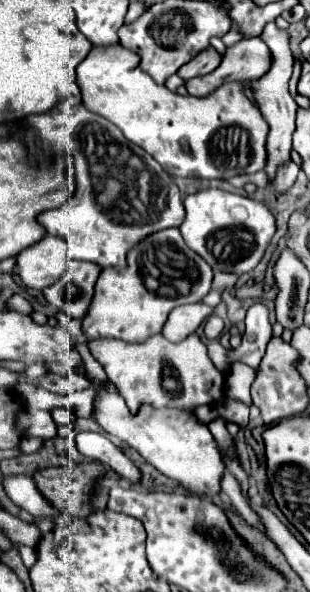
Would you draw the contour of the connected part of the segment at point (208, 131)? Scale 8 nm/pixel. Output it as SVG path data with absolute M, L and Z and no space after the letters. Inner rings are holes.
M119 44L107 46L103 50L93 48L87 54L87 58L79 64L77 76L83 94L83 104L87 106L87 110L113 122L123 132L123 136L127 136L129 142L135 142L145 152L149 152L167 172L173 172L173 176L229 180L237 174L253 174L265 168L265 160L267 160L265 138L269 126L261 116L259 108L243 94L241 82L227 82L205 98L195 98L189 94L181 96L177 92L167 90L165 86L155 84L139 68L139 56Z

